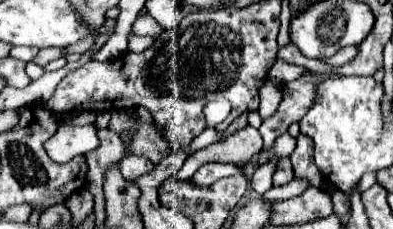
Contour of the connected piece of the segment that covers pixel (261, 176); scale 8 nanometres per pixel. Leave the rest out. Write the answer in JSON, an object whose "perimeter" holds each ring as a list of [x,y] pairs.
{"perimeter":[[[279,157],[272,158],[267,164],[259,166],[252,175],[251,186],[256,194],[262,196],[273,187],[272,177],[279,159]]]}

